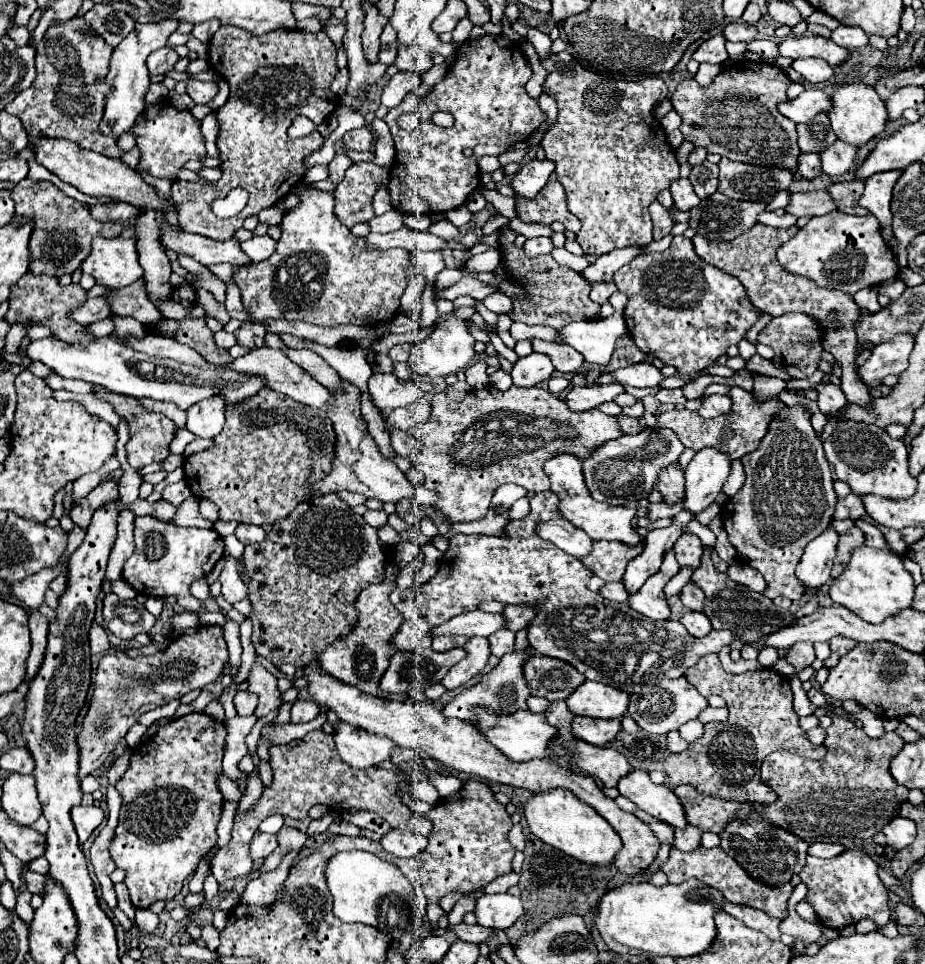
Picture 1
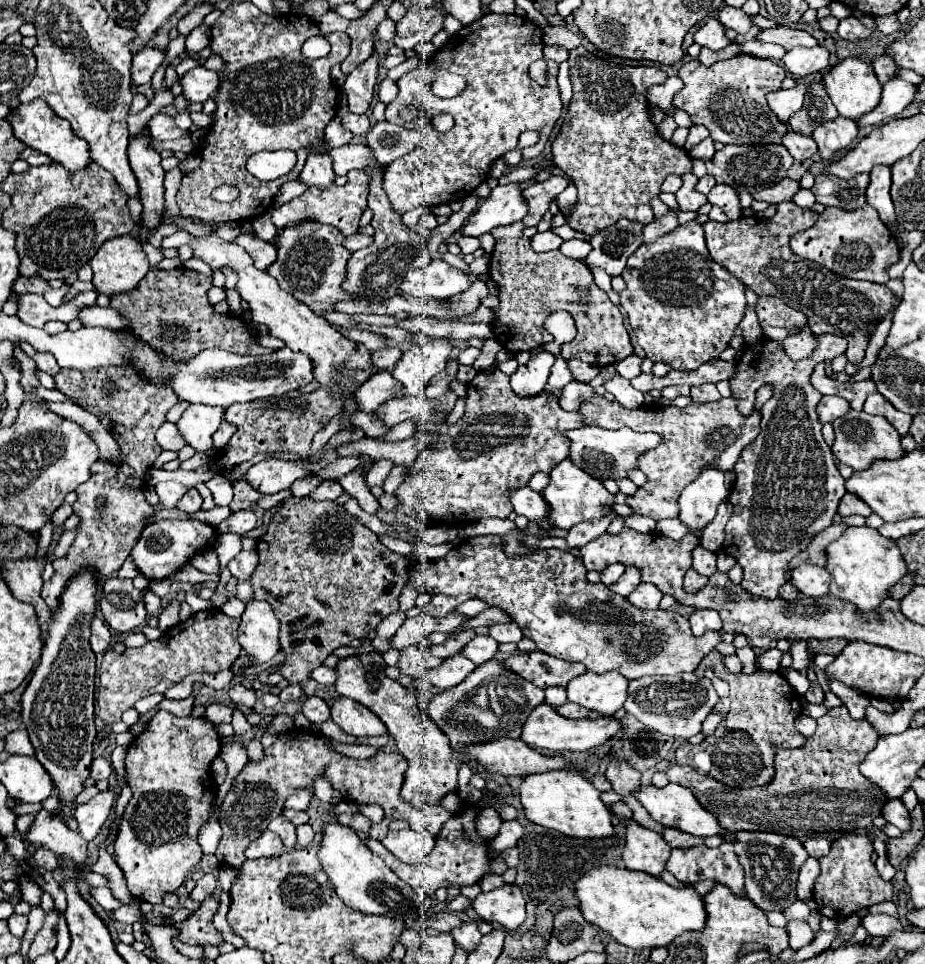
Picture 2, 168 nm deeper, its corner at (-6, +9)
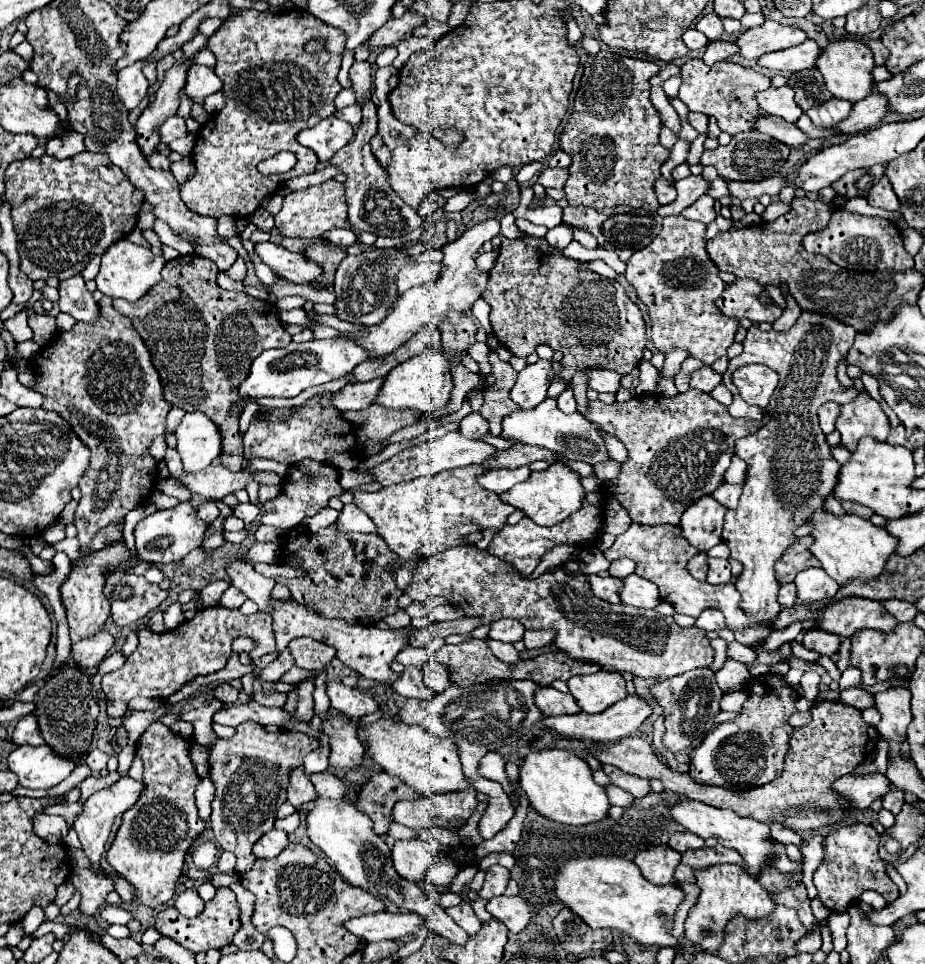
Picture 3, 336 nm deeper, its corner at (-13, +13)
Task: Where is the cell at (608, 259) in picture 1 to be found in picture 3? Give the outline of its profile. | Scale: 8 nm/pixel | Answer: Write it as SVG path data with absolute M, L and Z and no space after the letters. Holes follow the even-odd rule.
M690 175L682 181L676 183L676 191L678 191L678 197L672 205L666 205L666 207L660 207L658 209L658 215L660 217L668 217L668 215L680 215L684 207L692 205L700 195L704 195L708 189L710 189L712 181L706 181L702 175Z

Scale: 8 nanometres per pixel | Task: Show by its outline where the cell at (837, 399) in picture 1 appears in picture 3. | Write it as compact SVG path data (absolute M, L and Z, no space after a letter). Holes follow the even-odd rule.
M828 401L826 405L822 405L822 409L818 409L818 419L820 419L820 429L828 435L834 431L834 423L840 415L840 405L834 401Z

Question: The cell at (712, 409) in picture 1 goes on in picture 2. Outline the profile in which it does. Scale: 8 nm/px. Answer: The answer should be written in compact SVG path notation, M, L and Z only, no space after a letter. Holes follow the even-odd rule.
M705 383L699 387L691 387L691 399L699 403L707 403L707 401L719 401L721 395L713 383Z

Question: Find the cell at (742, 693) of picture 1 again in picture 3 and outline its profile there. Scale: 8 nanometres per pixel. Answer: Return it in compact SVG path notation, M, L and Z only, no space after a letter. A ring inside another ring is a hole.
M762 675L746 683L748 699L742 711L732 721L736 735L722 735L722 725L716 725L706 739L690 751L690 777L700 783L720 785L726 789L752 789L774 781L784 769L784 755L788 751L794 727L788 719L798 711L798 693L786 683L782 675Z

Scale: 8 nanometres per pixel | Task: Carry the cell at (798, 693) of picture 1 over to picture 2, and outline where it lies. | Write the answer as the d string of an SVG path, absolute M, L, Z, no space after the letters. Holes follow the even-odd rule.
M767 649L757 657L757 667L759 669L769 669L769 671L777 671L779 669L779 661L781 661L781 651L779 649Z

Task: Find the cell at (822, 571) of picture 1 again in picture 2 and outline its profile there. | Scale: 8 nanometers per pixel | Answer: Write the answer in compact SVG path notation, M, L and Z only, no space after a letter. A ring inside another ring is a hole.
M801 565L791 573L791 583L807 597L823 597L829 593L831 575L823 567Z

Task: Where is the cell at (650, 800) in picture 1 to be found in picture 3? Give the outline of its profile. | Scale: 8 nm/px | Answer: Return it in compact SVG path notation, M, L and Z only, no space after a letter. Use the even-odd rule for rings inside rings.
M680 799L676 801L674 805L668 805L668 811L670 815L674 817L674 821L678 821L686 831L692 831L694 835L700 835L702 839L708 839L708 837L716 837L724 847L730 847L730 849L736 849L748 869L752 873L760 873L762 867L766 867L768 859L774 857L774 867L780 871L780 873L790 873L790 871L796 871L792 883L800 881L802 877L802 865L798 863L792 863L788 857L786 857L786 851L784 851L784 845L780 843L774 843L774 839L770 837L770 827L768 825L762 825L758 821L752 821L752 819L742 819L738 817L734 811L730 809L718 809L718 807L710 807L702 801L694 801L694 799Z

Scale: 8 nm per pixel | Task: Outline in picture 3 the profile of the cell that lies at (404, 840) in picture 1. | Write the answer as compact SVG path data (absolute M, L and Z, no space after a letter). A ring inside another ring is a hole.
M422 837L400 839L392 847L394 869L400 873L400 877L418 883L430 869L438 849L440 843L434 839L432 841L426 841Z

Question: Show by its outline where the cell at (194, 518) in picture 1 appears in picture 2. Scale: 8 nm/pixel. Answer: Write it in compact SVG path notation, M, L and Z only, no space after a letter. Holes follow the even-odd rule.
M61 369L55 377L55 389L71 397L77 405L95 413L97 417L107 415L111 419L111 429L119 445L119 461L97 461L91 467L91 477L75 489L77 501L73 513L81 519L77 525L77 535L67 555L53 561L55 573L43 583L41 597L55 611L63 595L65 583L71 581L79 571L91 569L97 579L111 577L123 565L125 557L131 553L135 541L143 531L143 521L155 513L147 505L143 491L147 487L145 473L155 463L161 447L155 441L155 431L165 423L165 413L177 403L171 389L159 389L159 385L149 385L143 377L135 377L131 369Z

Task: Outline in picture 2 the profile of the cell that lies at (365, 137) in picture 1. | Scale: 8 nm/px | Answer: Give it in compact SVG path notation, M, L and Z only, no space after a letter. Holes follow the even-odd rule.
M353 113L341 117L341 123L343 123L343 127L349 129L353 135L365 135L365 133L369 131L369 127L371 127L367 115L353 115Z

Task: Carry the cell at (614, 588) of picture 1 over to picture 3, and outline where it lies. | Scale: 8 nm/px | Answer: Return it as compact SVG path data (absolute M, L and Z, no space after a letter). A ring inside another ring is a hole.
M626 557L616 559L616 561L610 563L610 569L608 571L610 571L612 577L628 577L628 575L634 573L634 561L630 561Z

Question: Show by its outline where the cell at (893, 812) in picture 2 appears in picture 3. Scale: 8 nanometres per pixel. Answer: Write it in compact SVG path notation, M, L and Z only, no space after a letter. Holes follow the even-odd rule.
M890 791L886 793L886 797L882 799L884 809L888 809L892 815L896 816L900 813L902 805L904 805L904 793L902 791Z

